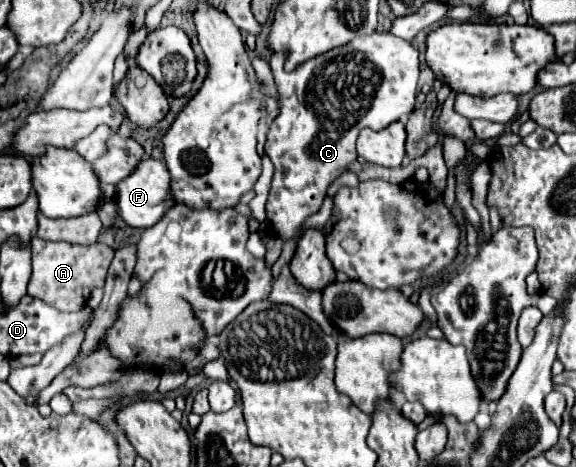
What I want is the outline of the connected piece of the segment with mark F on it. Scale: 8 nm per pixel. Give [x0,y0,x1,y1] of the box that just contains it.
[116,158,176,228]

